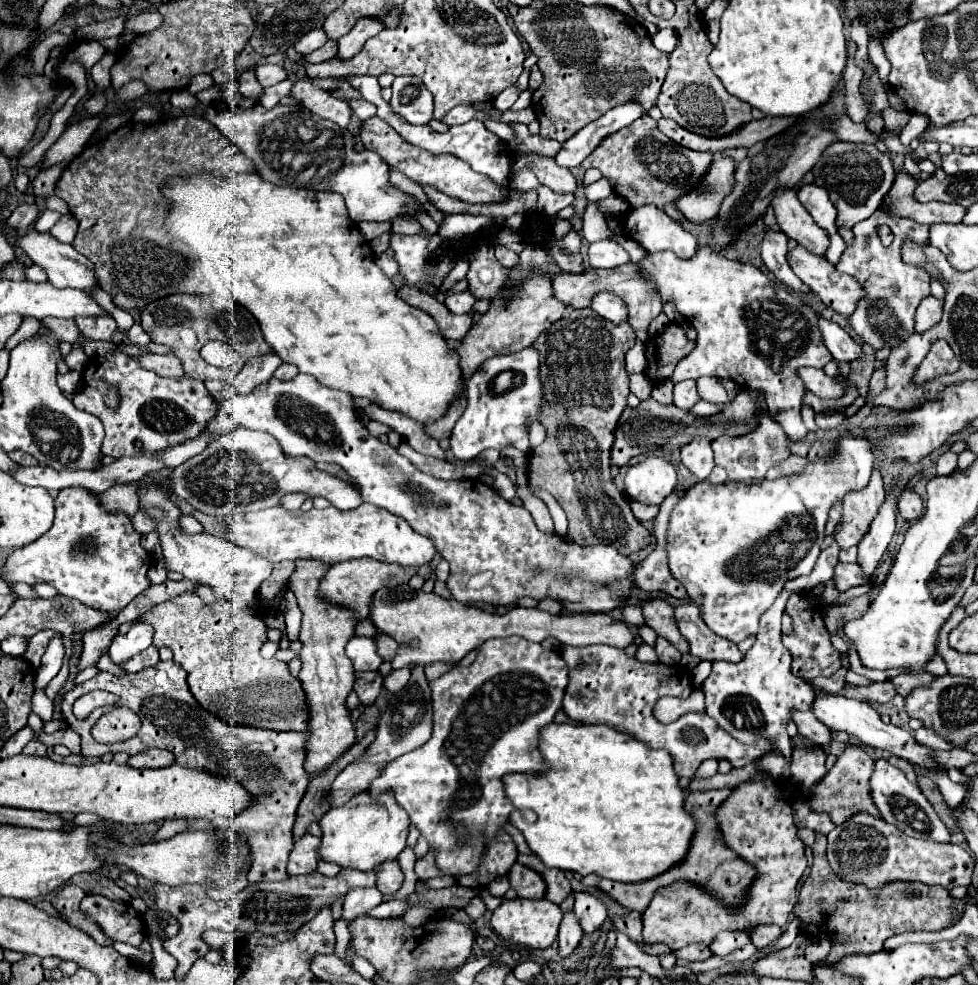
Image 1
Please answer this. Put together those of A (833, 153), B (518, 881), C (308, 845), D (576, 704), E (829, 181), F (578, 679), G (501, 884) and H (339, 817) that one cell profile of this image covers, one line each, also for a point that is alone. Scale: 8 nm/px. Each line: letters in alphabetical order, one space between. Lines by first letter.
A E
B
C
D F
G
H

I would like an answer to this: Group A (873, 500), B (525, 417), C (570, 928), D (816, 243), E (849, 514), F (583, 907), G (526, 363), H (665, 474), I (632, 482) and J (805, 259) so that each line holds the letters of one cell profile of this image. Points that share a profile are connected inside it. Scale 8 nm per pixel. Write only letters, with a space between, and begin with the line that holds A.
A E
B G
C
D
F
H I
J

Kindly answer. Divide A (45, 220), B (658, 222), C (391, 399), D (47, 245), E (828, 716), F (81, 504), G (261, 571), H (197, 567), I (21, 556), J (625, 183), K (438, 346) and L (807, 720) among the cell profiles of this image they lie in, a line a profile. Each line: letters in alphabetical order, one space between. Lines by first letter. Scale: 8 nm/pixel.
A
B
C K
D
E
F I
G H
J
L

